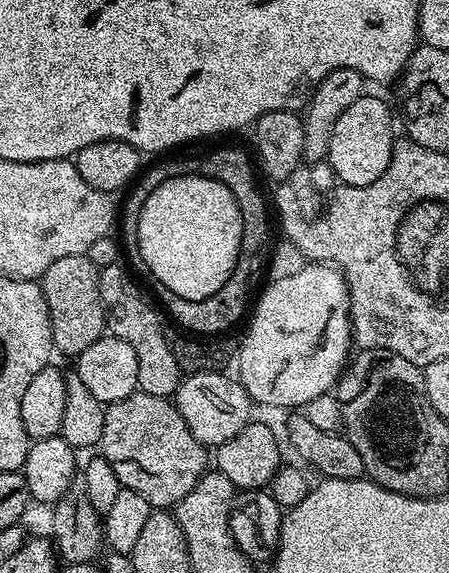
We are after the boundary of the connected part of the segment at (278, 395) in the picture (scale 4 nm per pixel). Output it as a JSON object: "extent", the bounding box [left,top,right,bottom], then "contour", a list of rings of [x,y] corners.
{"extent":[237,264,353,408],"contour":[[[306,264],[301,268],[301,272],[287,277],[286,280],[277,280],[267,286],[268,290],[263,295],[258,295],[259,303],[254,303],[249,314],[249,321],[246,323],[247,331],[243,334],[243,343],[237,346],[237,358],[239,354],[239,374],[237,380],[247,389],[247,395],[251,397],[252,403],[263,406],[295,406],[291,408],[303,408],[317,396],[334,391],[335,381],[339,378],[339,373],[343,370],[343,365],[347,362],[347,353],[353,350],[353,339],[351,336],[351,301],[347,291],[347,282],[343,278],[343,273],[338,268],[330,264]]]}

